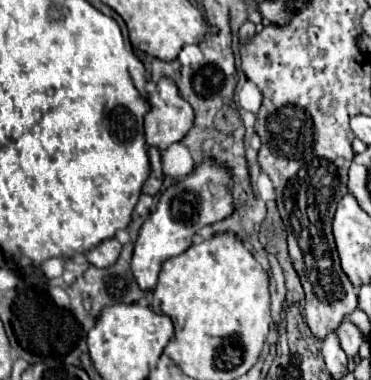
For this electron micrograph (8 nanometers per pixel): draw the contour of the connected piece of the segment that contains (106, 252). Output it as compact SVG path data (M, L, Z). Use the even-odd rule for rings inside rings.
M108 238L100 246L88 250L86 258L88 258L90 264L94 264L98 268L108 268L108 266L112 266L118 260L120 250L122 250L122 244L116 238Z

